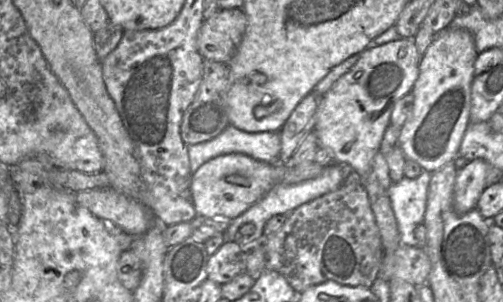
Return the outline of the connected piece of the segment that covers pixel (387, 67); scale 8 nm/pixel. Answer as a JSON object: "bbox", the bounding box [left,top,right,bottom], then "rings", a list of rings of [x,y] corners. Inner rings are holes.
{"bbox":[312,38,421,257],"rings":[[[400,38],[366,49],[353,67],[320,97],[312,127],[318,147],[328,150],[334,163],[348,165],[365,187],[379,230],[383,257],[386,254],[393,254],[399,247],[400,235],[388,190],[377,181],[371,164],[390,124],[395,103],[411,92],[418,78],[421,58],[413,38]]]}

